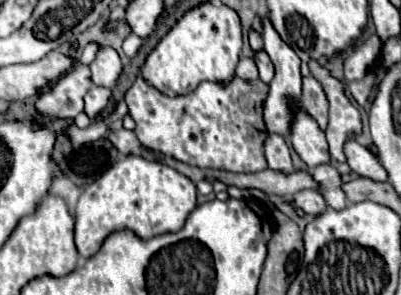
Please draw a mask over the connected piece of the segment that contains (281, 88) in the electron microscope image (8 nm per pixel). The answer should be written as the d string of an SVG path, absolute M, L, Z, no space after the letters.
M263 16L263 40L265 40L265 52L269 54L269 58L275 64L275 78L269 82L269 94L265 98L263 104L263 120L265 120L265 128L267 132L275 132L275 134L289 134L291 128L291 120L293 120L293 106L295 102L299 102L301 96L301 60L295 54L295 50L285 44L281 40L281 36L277 36L277 30L273 28L269 16Z

